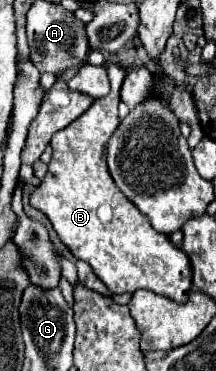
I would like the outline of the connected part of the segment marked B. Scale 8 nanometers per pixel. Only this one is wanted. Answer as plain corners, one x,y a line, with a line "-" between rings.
112,63
112,65
106,65
106,71
108,71
110,85
112,85
110,93
108,93
106,97
102,97
102,99
96,99
96,101
92,103
92,107
90,107
82,117
78,117
74,123
70,123
66,129
58,131
58,133
52,137
54,155
52,155
52,161
50,161
50,165
48,165
48,173
46,173
46,177
42,179
42,185
32,193
30,203
32,203
32,207
36,207
36,209
40,209
42,213
48,215
48,219
52,221
52,227
56,229
58,237
62,239
62,243
70,247
70,251
76,255
76,259
84,259
84,261
88,261
88,263
92,265
94,273
96,273
98,279
108,287
108,291
110,291
112,295
116,295
116,293
126,293
126,291
128,291
128,293
134,293
134,291
138,291
138,289
150,289
150,291
154,291
154,293
158,293
158,295
164,295
164,297
176,301
176,303
186,303
186,301
188,301
188,293
190,293
190,289
192,289
192,263
190,263
188,255
182,253
182,249
176,247
176,245
170,241
168,235
158,233
158,231
150,225
150,219
148,219
144,213
140,213
138,207
134,207
134,203
114,185
114,181
112,181
112,177
110,177
110,173
108,173
108,167
106,167
106,143
110,141
110,137
114,135
114,131
116,131
118,125
120,125
120,119
118,119
118,103
120,103
120,89
122,89
122,83
124,83
124,77
126,77
126,67
124,67
124,65
118,65
118,63

